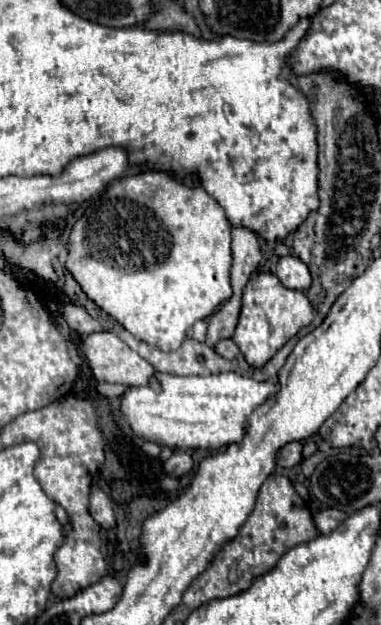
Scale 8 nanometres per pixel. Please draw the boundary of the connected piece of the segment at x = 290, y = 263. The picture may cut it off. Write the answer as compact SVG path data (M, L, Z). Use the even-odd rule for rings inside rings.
M297 256L279 258L275 274L285 288L293 288L293 290L309 290L313 282L309 268Z

